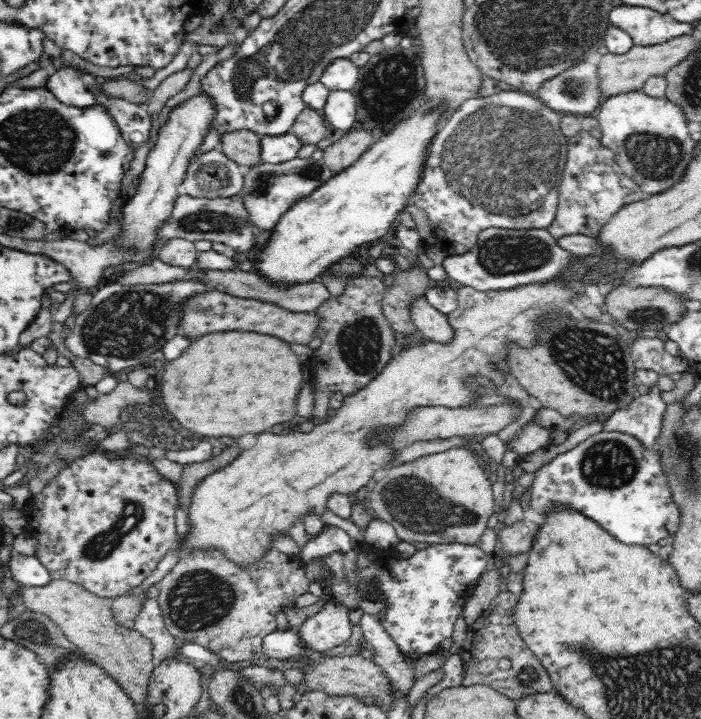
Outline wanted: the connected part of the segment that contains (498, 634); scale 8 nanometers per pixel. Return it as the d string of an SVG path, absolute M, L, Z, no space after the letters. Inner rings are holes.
M503 588L492 599L492 604L480 614L480 618L466 627L466 643L462 651L465 657L462 685L487 684L506 694L506 697L518 700L529 694L555 691L547 670L523 641L515 625L513 609L517 602L516 594Z

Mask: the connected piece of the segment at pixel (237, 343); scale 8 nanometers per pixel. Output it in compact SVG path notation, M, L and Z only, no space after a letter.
M240 330L218 331L194 339L179 358L167 361L164 374L160 376L161 397L167 411L184 428L202 436L244 436L270 430L274 424L290 422L294 418L296 398L302 390L304 378L298 356L292 348L266 334L250 334Z

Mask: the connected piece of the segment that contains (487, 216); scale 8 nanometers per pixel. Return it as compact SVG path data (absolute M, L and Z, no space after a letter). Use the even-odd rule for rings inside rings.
M504 90L504 92L495 93L488 97L472 97L466 98L463 103L458 106L454 114L448 116L444 123L441 124L438 134L434 136L428 152L423 179L418 185L415 192L416 204L424 209L437 237L438 245L449 255L462 255L469 252L476 244L479 235L487 229L515 229L515 230L531 230L531 229L548 229L555 220L555 214L559 203L557 184L563 175L563 170L567 161L568 139L567 136L560 131L561 117L556 110L548 108L546 104L542 104L538 94L516 94L516 90Z

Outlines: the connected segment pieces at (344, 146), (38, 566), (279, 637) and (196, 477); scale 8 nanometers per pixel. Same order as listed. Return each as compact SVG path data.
M366 129L342 133L333 139L330 146L322 147L323 161L332 172L342 172L352 166L374 142L372 133Z
M14 555L9 560L13 580L28 587L46 586L52 578L48 569L35 556Z
M290 627L285 631L277 629L264 637L263 643L264 657L277 658L278 660L304 660L306 647L300 638L299 632L293 632Z
M236 444L224 448L220 455L213 456L209 460L185 465L181 478L177 482L179 484L177 505L182 513L187 510L189 503L192 502L192 494L194 494L195 486L204 477L231 463L240 453L240 447Z

